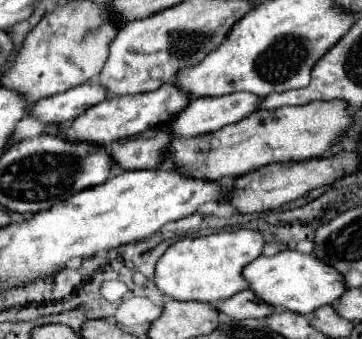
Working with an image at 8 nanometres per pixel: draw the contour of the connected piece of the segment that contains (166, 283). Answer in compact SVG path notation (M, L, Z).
M251 229L219 231L197 239L189 237L177 239L157 261L155 285L163 295L169 295L171 299L177 301L217 303L239 293L241 289L247 289L247 281L243 279L241 271L247 263L261 255L263 245L265 245L263 235Z

